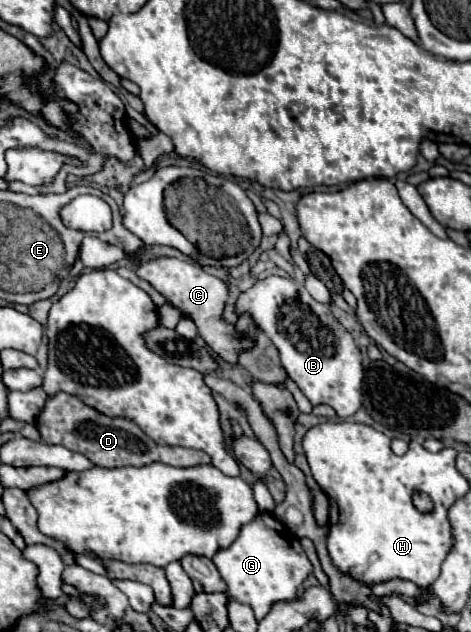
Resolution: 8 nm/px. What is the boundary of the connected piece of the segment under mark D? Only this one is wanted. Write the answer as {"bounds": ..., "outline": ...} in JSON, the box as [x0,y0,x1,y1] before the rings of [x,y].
{"bounds":[36,391,210,469],"outline":[[[64,391],[56,393],[54,397],[48,397],[36,425],[42,435],[42,441],[52,443],[52,445],[62,445],[66,449],[82,453],[98,467],[110,467],[110,469],[126,467],[126,465],[140,467],[152,461],[162,461],[174,467],[192,467],[192,465],[210,463],[210,457],[204,451],[158,445],[150,437],[146,437],[144,431],[136,423],[122,419],[122,417],[106,417],[100,411],[84,405],[78,397],[64,393]]]}

